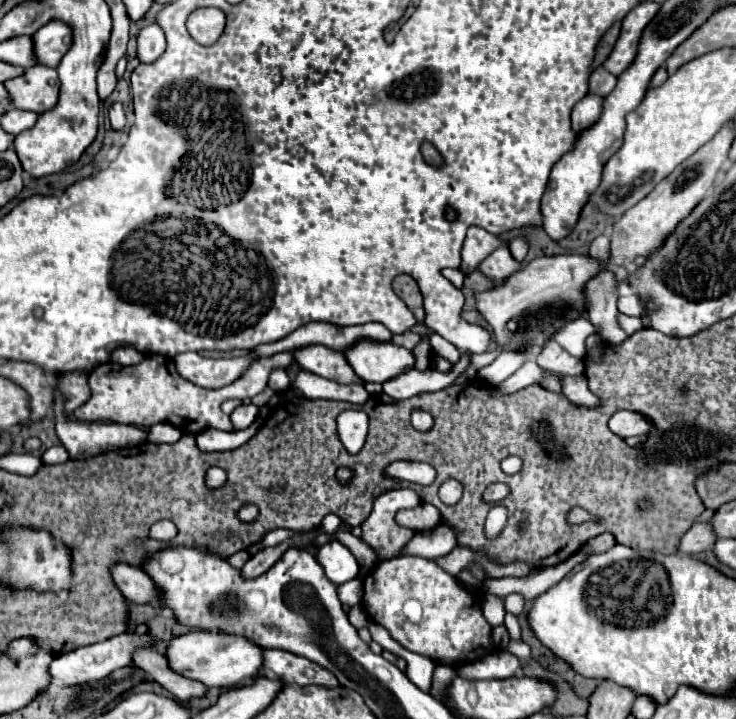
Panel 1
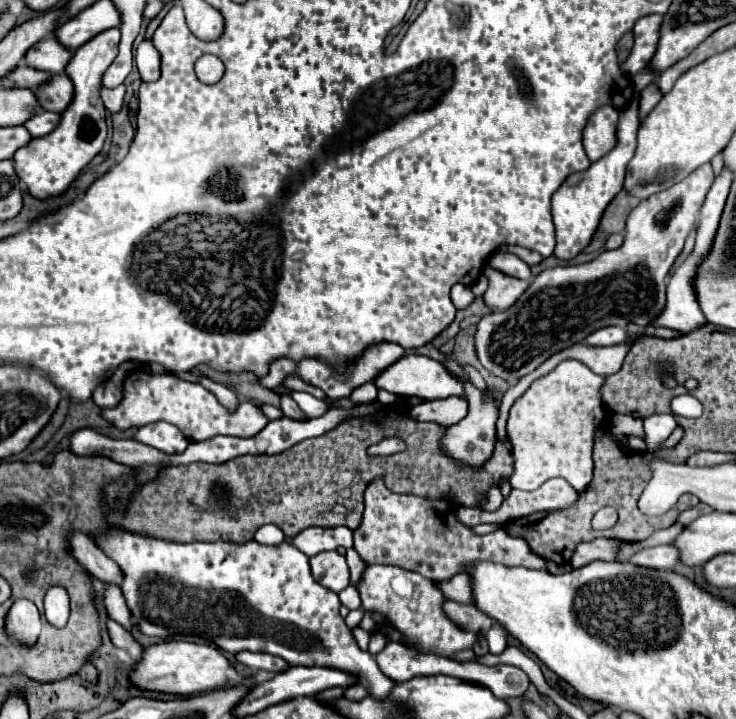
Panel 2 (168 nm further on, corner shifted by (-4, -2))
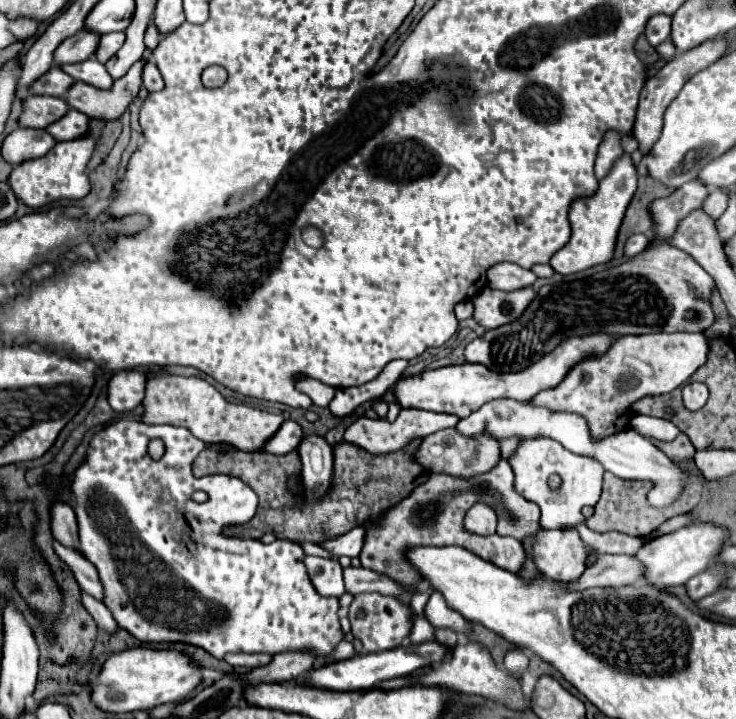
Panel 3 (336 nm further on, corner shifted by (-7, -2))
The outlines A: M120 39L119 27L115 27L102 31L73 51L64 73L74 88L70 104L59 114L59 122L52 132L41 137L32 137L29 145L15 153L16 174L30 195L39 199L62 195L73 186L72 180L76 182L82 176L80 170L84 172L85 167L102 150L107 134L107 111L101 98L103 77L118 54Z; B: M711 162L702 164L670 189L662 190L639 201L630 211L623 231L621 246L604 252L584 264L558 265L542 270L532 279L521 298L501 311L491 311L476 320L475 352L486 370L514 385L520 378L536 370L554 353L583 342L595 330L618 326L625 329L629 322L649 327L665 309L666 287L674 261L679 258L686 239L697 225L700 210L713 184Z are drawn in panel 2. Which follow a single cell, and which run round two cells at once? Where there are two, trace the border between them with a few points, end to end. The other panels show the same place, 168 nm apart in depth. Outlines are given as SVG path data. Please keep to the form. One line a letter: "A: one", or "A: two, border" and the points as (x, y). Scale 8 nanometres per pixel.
A: one
B: one

